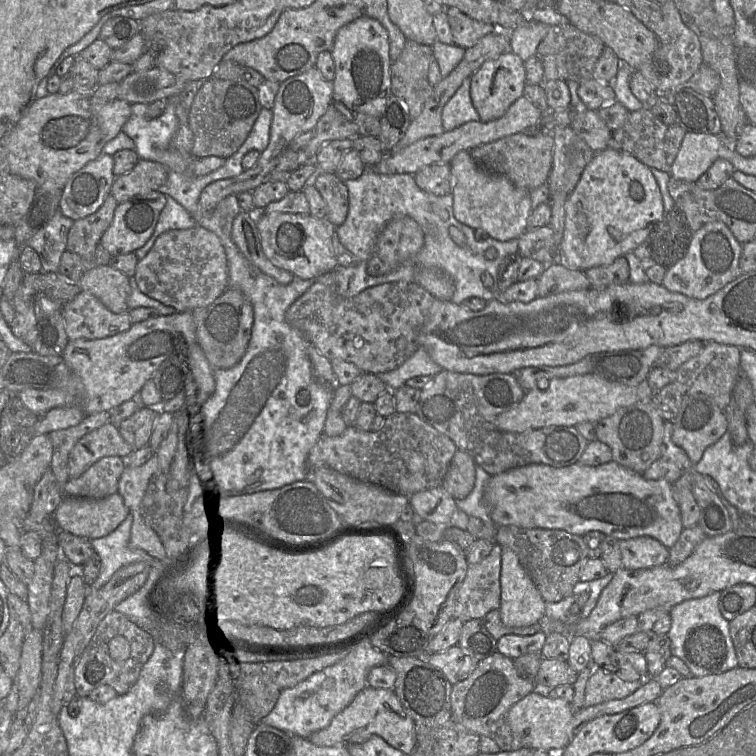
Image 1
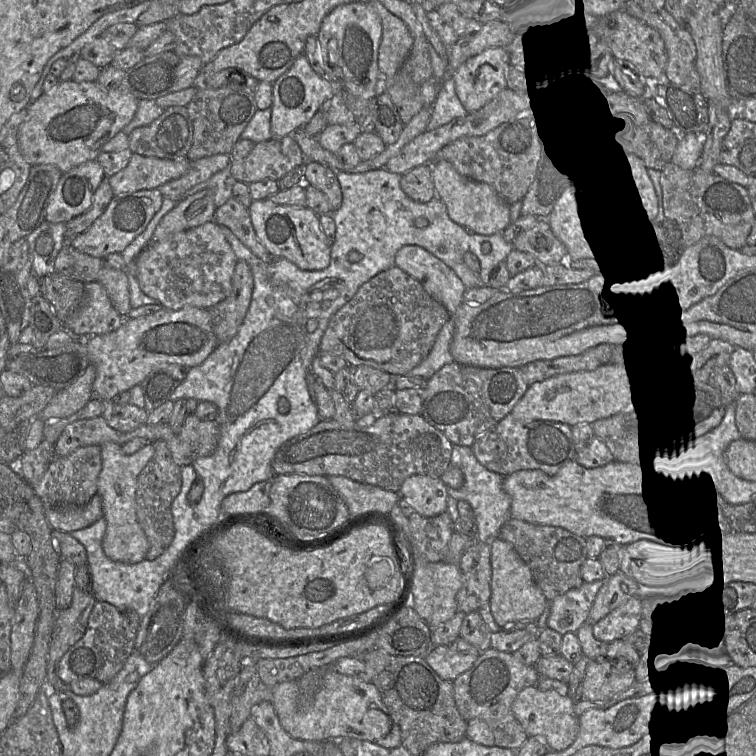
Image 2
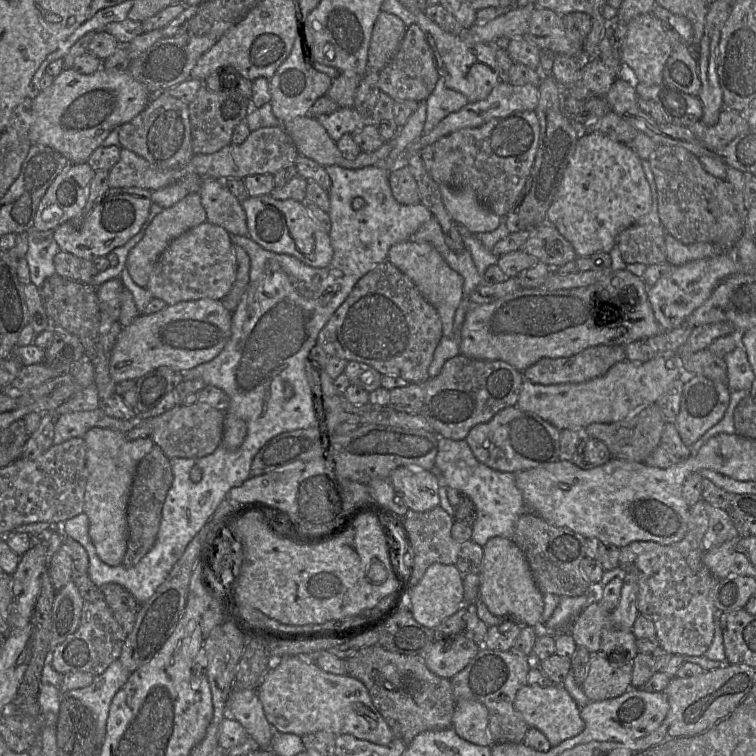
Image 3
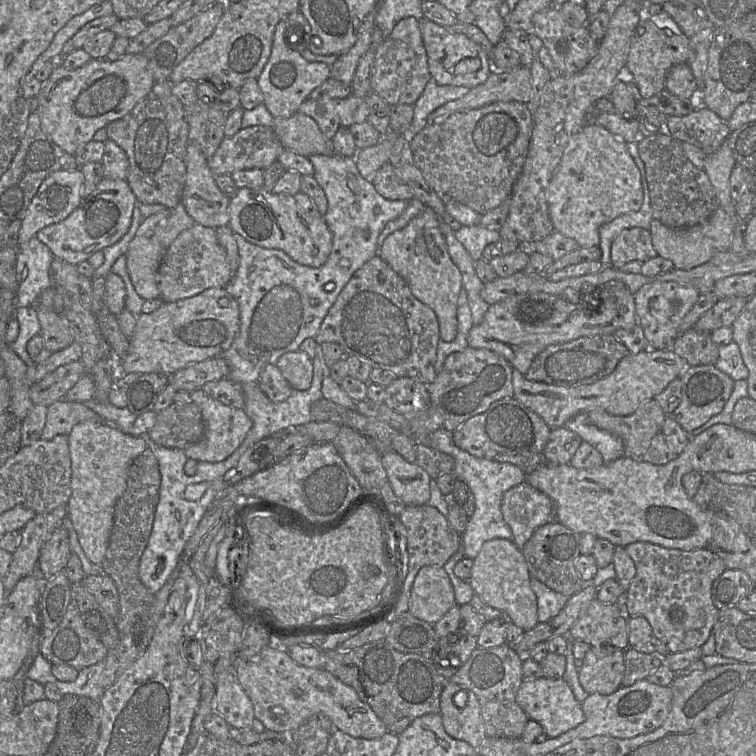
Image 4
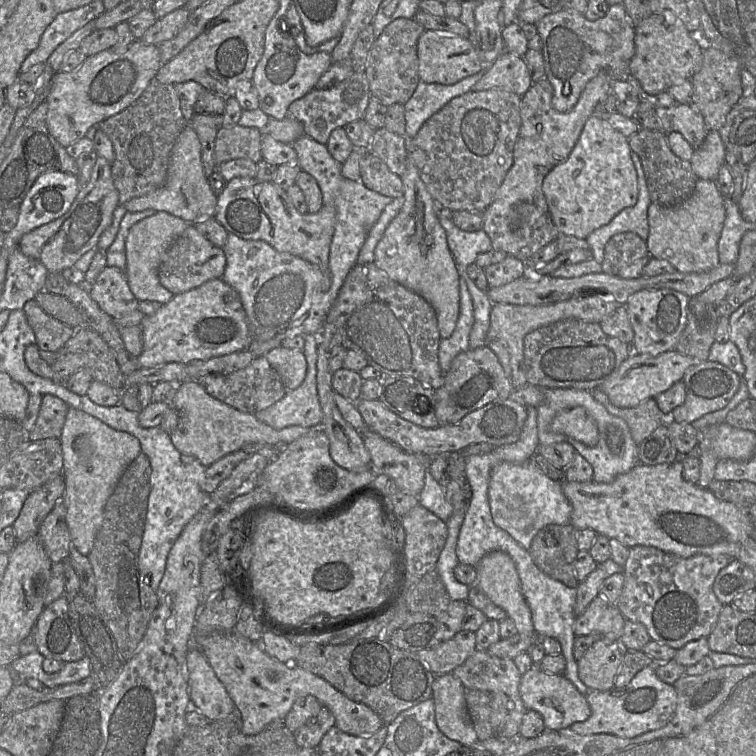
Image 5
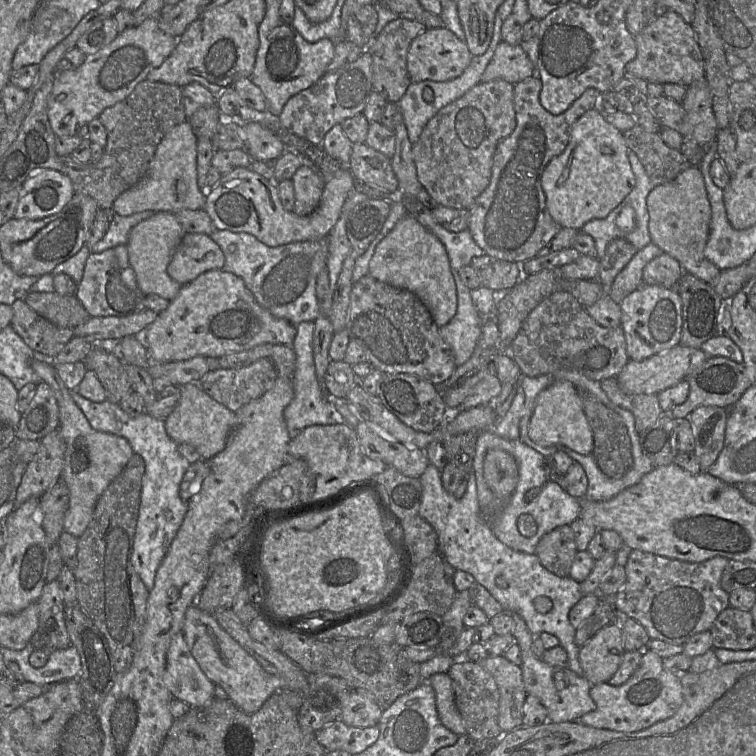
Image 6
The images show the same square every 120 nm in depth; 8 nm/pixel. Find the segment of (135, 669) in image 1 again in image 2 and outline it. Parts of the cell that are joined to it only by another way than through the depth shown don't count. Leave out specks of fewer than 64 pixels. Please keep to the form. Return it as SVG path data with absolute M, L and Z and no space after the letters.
M97 601L83 637L61 658L58 676L66 686L84 678L92 678L106 684L117 675L127 658L134 652L135 639L136 631L130 627L125 613L107 602Z

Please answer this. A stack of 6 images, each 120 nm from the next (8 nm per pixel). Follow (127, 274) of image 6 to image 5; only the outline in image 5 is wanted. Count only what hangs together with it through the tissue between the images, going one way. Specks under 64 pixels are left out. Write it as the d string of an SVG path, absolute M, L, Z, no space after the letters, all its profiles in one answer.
M106 266L89 294L100 309L112 318L119 318L127 313L138 310L139 301L131 292L125 271L117 267Z

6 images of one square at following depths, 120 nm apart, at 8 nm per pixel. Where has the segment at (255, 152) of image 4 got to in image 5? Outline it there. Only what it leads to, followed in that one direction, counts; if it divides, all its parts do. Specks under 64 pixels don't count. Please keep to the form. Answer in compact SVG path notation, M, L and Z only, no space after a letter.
M236 124L219 127L215 139L216 168L224 162L245 158L258 163L262 160L262 130Z

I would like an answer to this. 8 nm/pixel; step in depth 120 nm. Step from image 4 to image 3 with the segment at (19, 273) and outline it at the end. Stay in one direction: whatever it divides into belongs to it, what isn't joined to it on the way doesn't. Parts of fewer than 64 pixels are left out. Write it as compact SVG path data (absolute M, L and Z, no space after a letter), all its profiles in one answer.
M32 229L28 232L27 260L31 282L38 288L42 287L45 279L56 273L54 257L61 251L54 239L54 230L39 231Z

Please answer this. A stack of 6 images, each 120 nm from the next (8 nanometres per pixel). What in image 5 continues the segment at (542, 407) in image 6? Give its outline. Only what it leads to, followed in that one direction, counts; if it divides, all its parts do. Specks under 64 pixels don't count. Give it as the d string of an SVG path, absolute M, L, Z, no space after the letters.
M582 406L559 412L550 424L552 432L569 436L589 447L598 443L599 430L594 418Z

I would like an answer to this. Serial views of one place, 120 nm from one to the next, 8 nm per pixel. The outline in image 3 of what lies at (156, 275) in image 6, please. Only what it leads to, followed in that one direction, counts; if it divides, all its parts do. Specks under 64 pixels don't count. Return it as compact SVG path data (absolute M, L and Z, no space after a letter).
M189 193L182 200L157 214L148 226L143 238L130 250L126 268L132 280L138 286L147 288L150 273L163 251L184 232L206 222L206 212L201 203L199 193Z

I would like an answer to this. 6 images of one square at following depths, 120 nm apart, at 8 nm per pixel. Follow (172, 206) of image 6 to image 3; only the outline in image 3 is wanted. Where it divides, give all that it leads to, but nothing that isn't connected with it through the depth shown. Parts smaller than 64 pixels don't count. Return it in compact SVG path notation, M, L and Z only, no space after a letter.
M202 178L198 193L206 212L206 222L222 227L230 235L248 236L245 211L241 203L224 187L222 180Z

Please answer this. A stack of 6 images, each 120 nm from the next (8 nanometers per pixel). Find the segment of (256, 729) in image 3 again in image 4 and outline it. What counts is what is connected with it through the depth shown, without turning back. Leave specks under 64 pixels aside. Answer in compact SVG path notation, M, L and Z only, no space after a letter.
M234 669L217 676L213 712L220 714L234 731L254 728L255 715L251 700L240 685Z

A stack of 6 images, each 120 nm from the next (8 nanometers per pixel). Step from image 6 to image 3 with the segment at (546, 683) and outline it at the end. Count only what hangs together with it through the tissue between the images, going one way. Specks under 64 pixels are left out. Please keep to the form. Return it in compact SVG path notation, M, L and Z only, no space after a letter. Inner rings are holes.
M492 537L483 546L480 566L480 599L489 611L499 617L514 618L522 626L539 628L544 610L543 595L538 589L529 563L512 538ZM526 684L517 691L514 707L522 714L530 727L540 730L545 735L551 746L556 746L575 737L584 730L584 720L580 715L581 708L563 685L537 686Z

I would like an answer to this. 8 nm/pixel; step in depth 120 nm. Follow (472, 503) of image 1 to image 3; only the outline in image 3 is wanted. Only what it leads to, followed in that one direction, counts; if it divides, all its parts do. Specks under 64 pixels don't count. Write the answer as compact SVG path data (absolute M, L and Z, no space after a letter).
M439 437L435 466L440 470L439 506L454 517L454 508L447 497L447 487L450 487L469 496L476 507L472 541L484 546L492 537L512 538L519 516L529 512L522 492L515 484L515 473L494 470L480 462L466 440L452 440L444 437Z

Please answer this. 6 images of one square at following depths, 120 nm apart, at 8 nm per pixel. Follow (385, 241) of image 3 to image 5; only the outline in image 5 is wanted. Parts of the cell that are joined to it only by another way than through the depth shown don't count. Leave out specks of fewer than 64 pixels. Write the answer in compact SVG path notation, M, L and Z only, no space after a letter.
M304 135L293 142L292 147L297 154L301 171L307 172L316 180L323 196L323 205L333 205L336 209L336 223L329 251L330 265L333 264L330 288L336 300L348 273L357 264L358 254L370 229L393 198L368 189L361 181L344 178L341 174L342 164L331 156L325 144Z

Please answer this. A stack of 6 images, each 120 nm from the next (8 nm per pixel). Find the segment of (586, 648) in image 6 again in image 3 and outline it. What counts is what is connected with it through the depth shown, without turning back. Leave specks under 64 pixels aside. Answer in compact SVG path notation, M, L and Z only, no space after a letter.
M621 651L615 656L603 652L590 653L588 671L581 685L590 701L615 698L632 688L632 661L624 656Z

